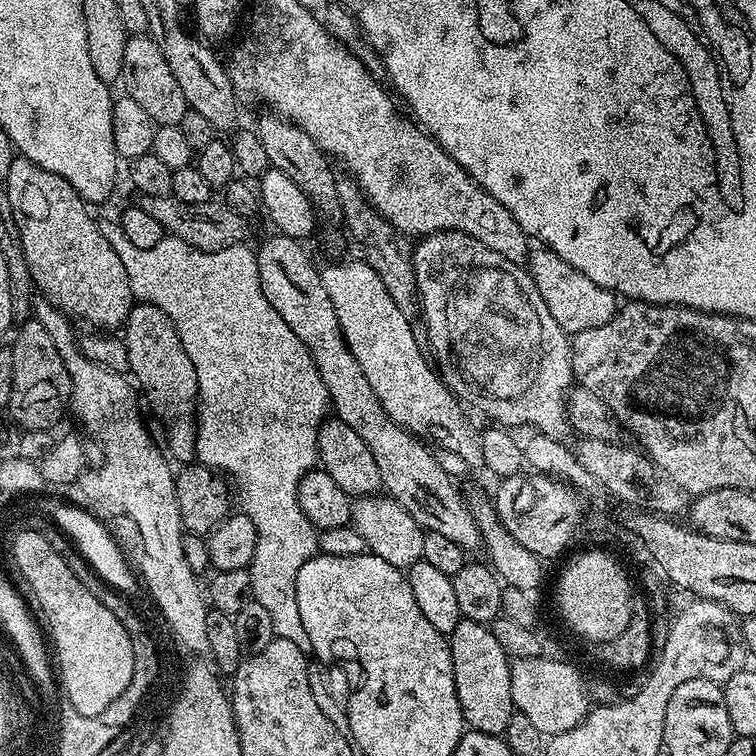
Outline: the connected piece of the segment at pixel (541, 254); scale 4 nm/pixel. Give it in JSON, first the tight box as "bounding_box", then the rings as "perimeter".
{"bounding_box":[526,247,618,334],"perimeter":[[[533,247],[528,253],[526,267],[534,286],[538,286],[538,294],[542,294],[542,302],[546,302],[546,310],[550,310],[554,322],[558,322],[564,332],[575,334],[582,330],[594,330],[594,326],[602,326],[614,318],[618,307],[616,293],[598,286],[598,282],[590,282],[582,270],[570,266],[570,262],[562,262],[562,258],[549,248]]]}

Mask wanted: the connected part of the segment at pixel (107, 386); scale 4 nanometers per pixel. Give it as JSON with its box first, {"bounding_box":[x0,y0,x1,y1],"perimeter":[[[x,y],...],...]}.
{"bounding_box":[31,299,186,534],"perimeter":[[[33,299],[31,315],[42,322],[46,330],[50,330],[50,338],[54,338],[58,354],[62,354],[62,362],[66,362],[72,383],[71,415],[76,415],[77,422],[100,443],[104,451],[104,461],[97,468],[89,467],[80,473],[84,477],[84,490],[89,499],[93,499],[95,508],[108,506],[120,516],[128,516],[130,520],[126,518],[126,524],[132,532],[140,530],[186,534],[182,526],[182,514],[178,514],[176,477],[174,468],[171,468],[173,465],[161,449],[161,453],[156,449],[144,425],[140,408],[136,405],[137,393],[129,377],[114,370],[106,370],[106,366],[98,366],[98,362],[90,362],[90,358],[82,354],[77,333],[72,333],[73,321],[49,300]]]}

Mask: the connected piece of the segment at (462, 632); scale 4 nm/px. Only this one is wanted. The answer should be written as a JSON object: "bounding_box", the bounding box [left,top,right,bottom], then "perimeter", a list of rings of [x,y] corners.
{"bounding_box":[450,618,514,736],"perimeter":[[[461,618],[456,629],[450,633],[450,643],[454,662],[454,686],[458,690],[458,702],[462,706],[465,725],[473,732],[504,736],[514,713],[510,657],[504,653],[502,646],[498,646],[498,638],[494,638],[491,627],[473,620]]]}

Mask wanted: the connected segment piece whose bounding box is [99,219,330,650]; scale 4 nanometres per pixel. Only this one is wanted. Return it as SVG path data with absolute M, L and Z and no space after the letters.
M101 219L99 226L102 230L102 238L106 238L106 242L110 242L110 246L114 246L114 254L118 254L118 259L122 261L122 266L126 269L126 278L130 278L130 290L133 297L145 304L158 306L158 310L162 310L168 315L170 322L174 322L174 326L178 330L178 338L182 338L182 346L186 346L186 354L190 354L190 362L194 362L194 370L198 374L198 390L200 391L195 459L199 463L205 464L207 468L215 468L217 472L230 478L234 485L235 495L238 497L239 507L248 515L250 522L254 522L254 526L258 530L258 546L254 550L251 564L247 567L250 574L252 599L259 602L270 614L279 639L289 640L294 642L294 646L308 650L310 649L310 634L306 634L306 626L302 626L302 617L298 610L296 583L298 582L298 570L302 570L305 562L317 555L318 530L306 518L306 514L302 514L302 506L298 506L298 482L302 482L304 475L317 467L320 454L318 430L324 425L330 412L328 391L318 374L318 366L314 366L314 358L306 350L306 346L298 338L298 334L294 334L294 330L290 330L290 326L286 326L286 322L282 322L282 314L278 314L278 310L274 310L274 306L270 306L270 302L266 302L266 294L262 294L262 282L258 278L256 253L251 247L248 249L241 243L230 246L228 249L218 250L216 253L206 253L195 249L194 246L187 245L186 242L180 241L177 237L165 235L164 239L158 242L158 246L139 248L130 242L130 238L126 238L119 222L112 221L111 224L110 221Z

